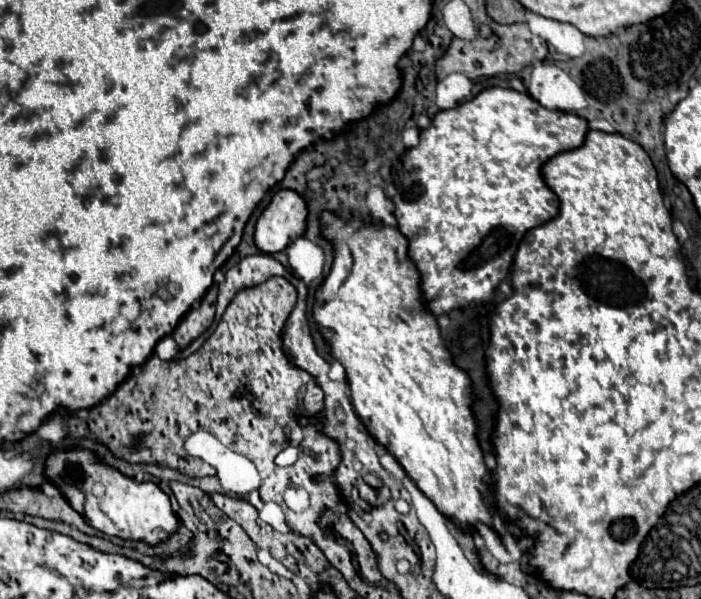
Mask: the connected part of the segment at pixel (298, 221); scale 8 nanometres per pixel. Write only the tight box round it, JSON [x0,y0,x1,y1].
[254,189,306,255]

